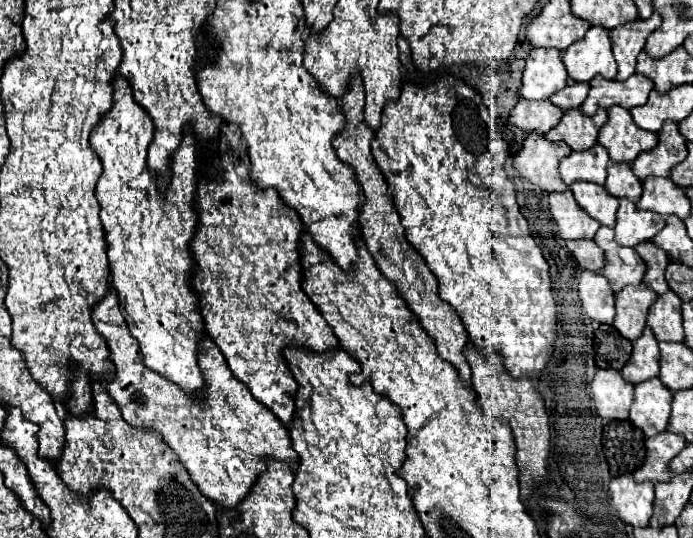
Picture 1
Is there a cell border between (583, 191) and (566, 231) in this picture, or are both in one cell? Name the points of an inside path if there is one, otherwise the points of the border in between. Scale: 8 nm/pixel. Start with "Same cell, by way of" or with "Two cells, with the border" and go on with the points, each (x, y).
Two cells, with the border (569, 188), (573, 192), (575, 202), (579, 205), (579, 208), (582, 208), (583, 212), (586, 212), (592, 219), (598, 220), (600, 225)

